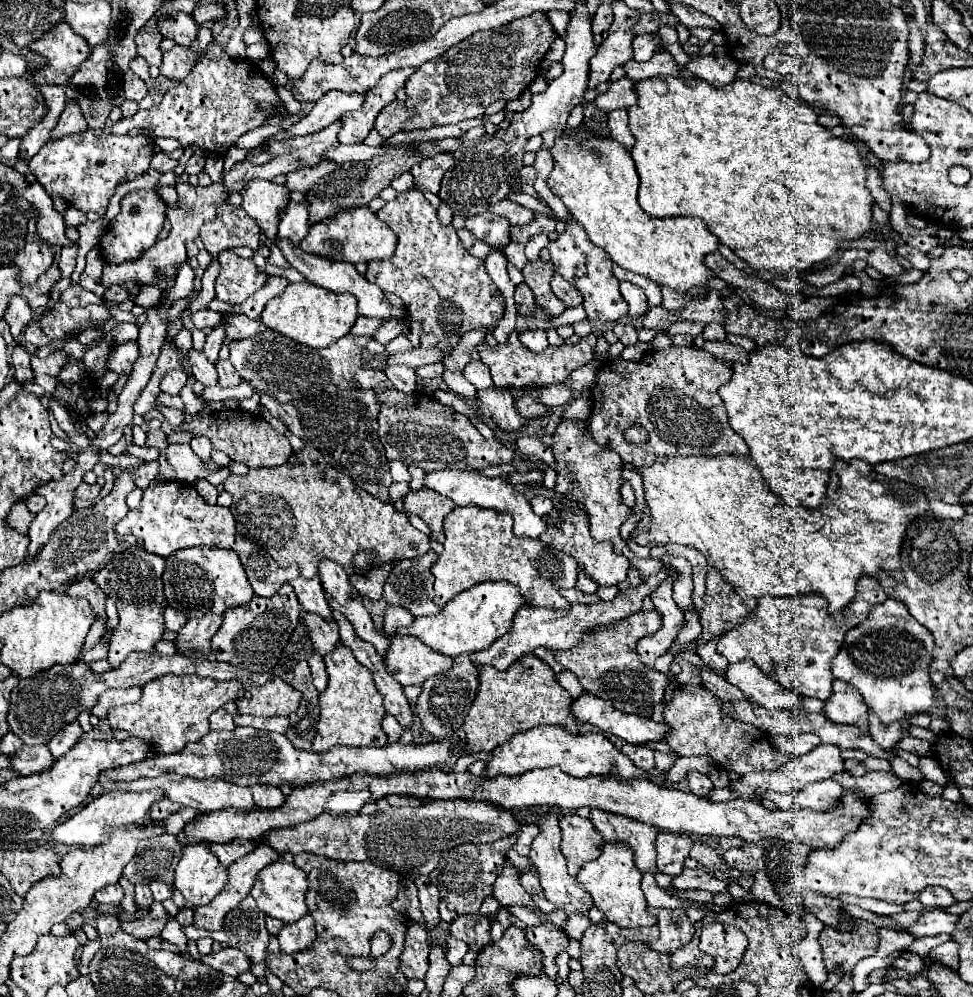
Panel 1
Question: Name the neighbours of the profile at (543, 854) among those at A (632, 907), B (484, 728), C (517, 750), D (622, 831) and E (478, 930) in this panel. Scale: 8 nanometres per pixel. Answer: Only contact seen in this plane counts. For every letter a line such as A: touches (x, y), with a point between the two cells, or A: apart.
A: touches (586, 889)
B: apart
C: apart
D: apart
E: apart

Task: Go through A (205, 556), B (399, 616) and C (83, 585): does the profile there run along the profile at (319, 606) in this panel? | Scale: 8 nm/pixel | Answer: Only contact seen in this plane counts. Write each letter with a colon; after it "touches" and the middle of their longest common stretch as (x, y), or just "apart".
A: apart
B: apart
C: apart

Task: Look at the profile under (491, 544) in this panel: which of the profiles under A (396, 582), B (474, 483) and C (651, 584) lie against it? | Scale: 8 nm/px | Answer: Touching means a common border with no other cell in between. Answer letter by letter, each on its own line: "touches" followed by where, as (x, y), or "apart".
A: touches (433, 584)
B: touches (501, 512)
C: touches (547, 608)

